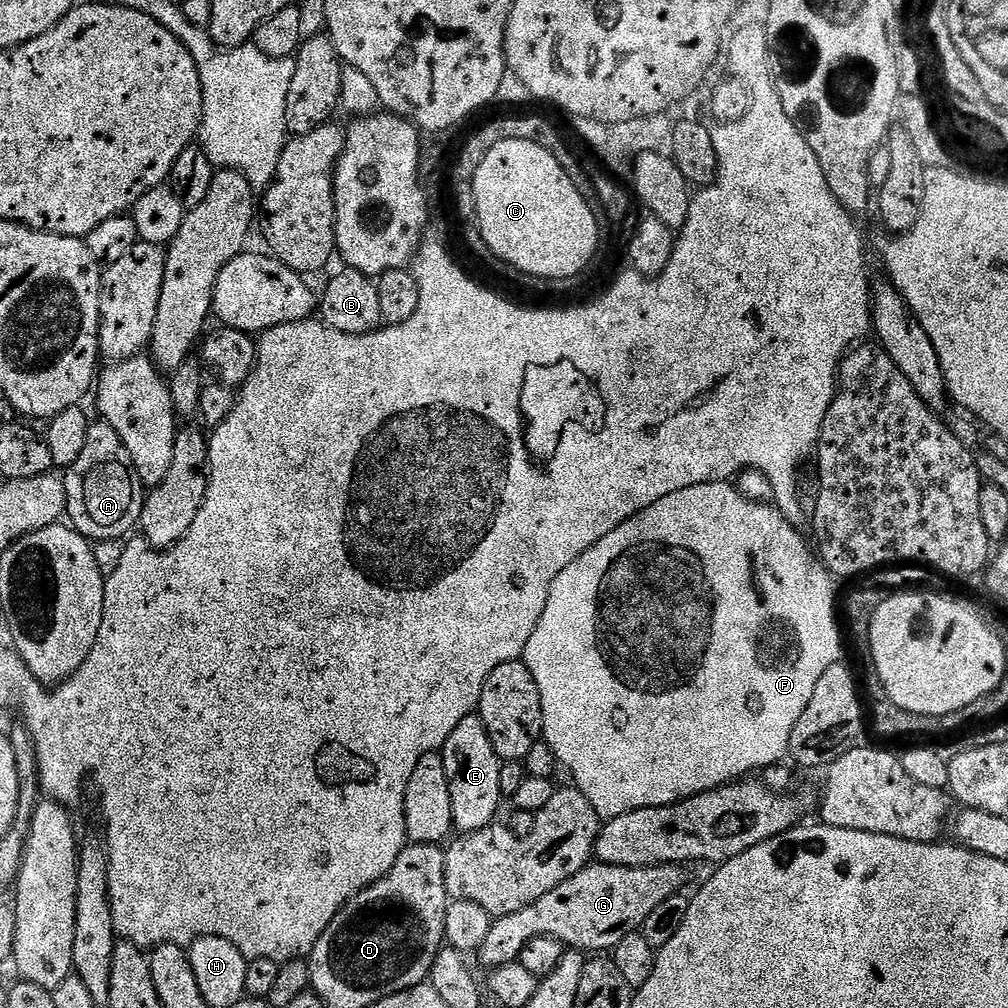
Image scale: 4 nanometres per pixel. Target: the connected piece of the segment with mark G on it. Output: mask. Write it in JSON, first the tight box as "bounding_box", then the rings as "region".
{"bounding_box":[478,862,684,970],"region":[[[599,862],[589,863],[587,868],[574,874],[566,882],[562,882],[562,886],[554,886],[550,894],[542,894],[542,898],[538,898],[536,904],[528,904],[514,914],[495,917],[490,926],[490,934],[486,934],[486,942],[482,942],[478,959],[488,970],[515,964],[519,961],[523,947],[532,939],[540,937],[556,939],[569,949],[579,950],[585,954],[607,953],[615,948],[618,942],[622,942],[622,938],[643,929],[650,914],[666,899],[681,891],[680,887],[684,884],[684,871],[683,867],[675,864],[659,864],[653,868],[623,868]]]}

